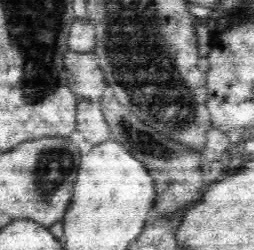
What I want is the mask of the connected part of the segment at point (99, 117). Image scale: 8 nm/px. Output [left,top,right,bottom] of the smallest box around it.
[76,98,111,146]

